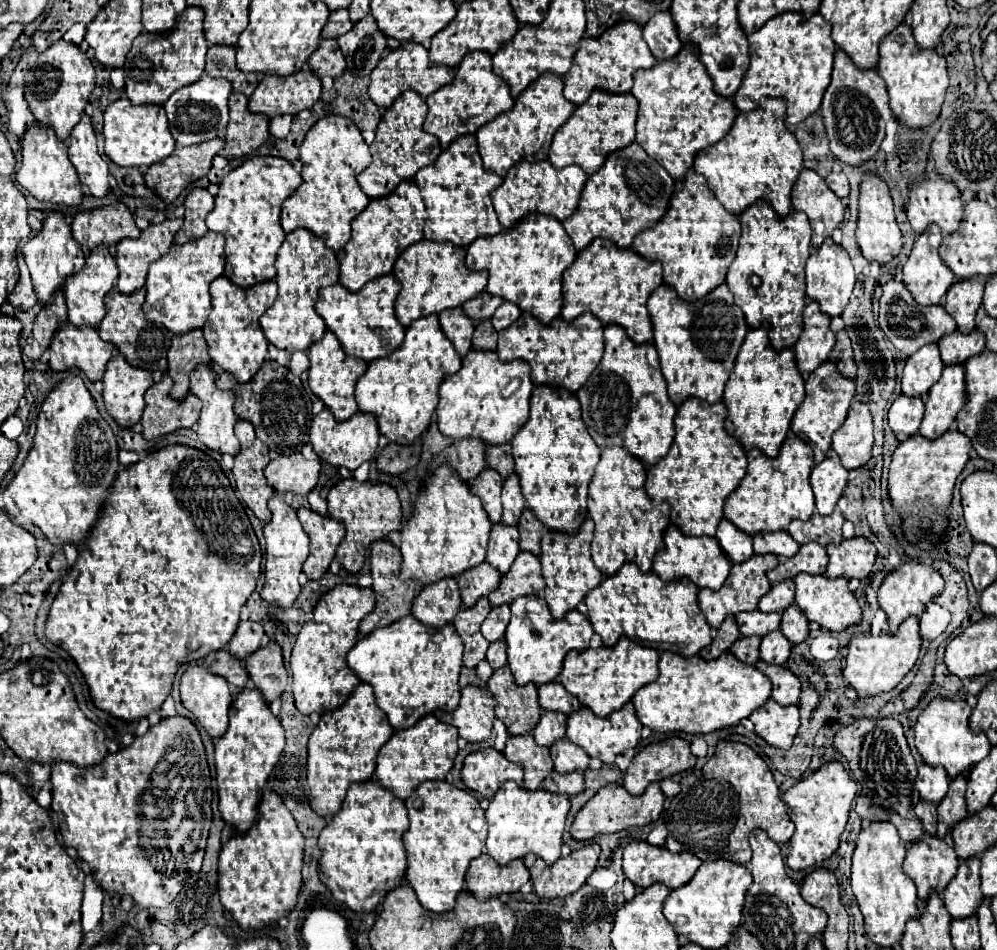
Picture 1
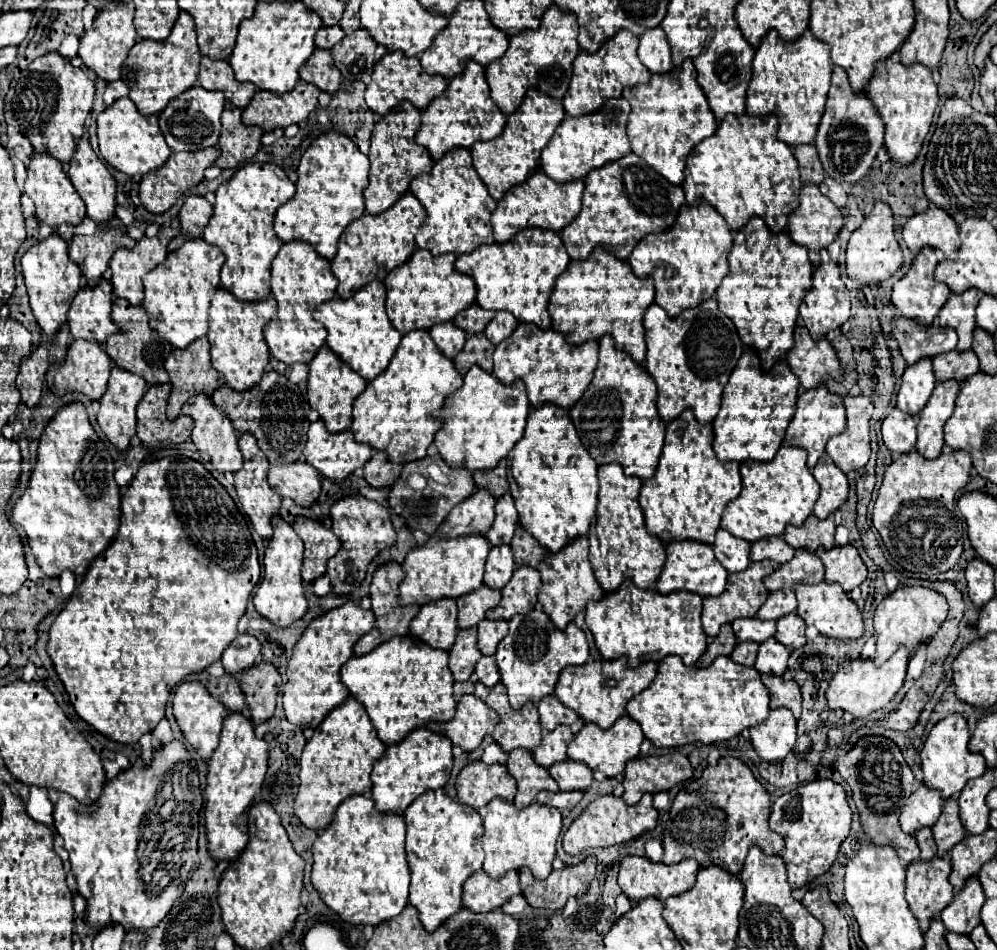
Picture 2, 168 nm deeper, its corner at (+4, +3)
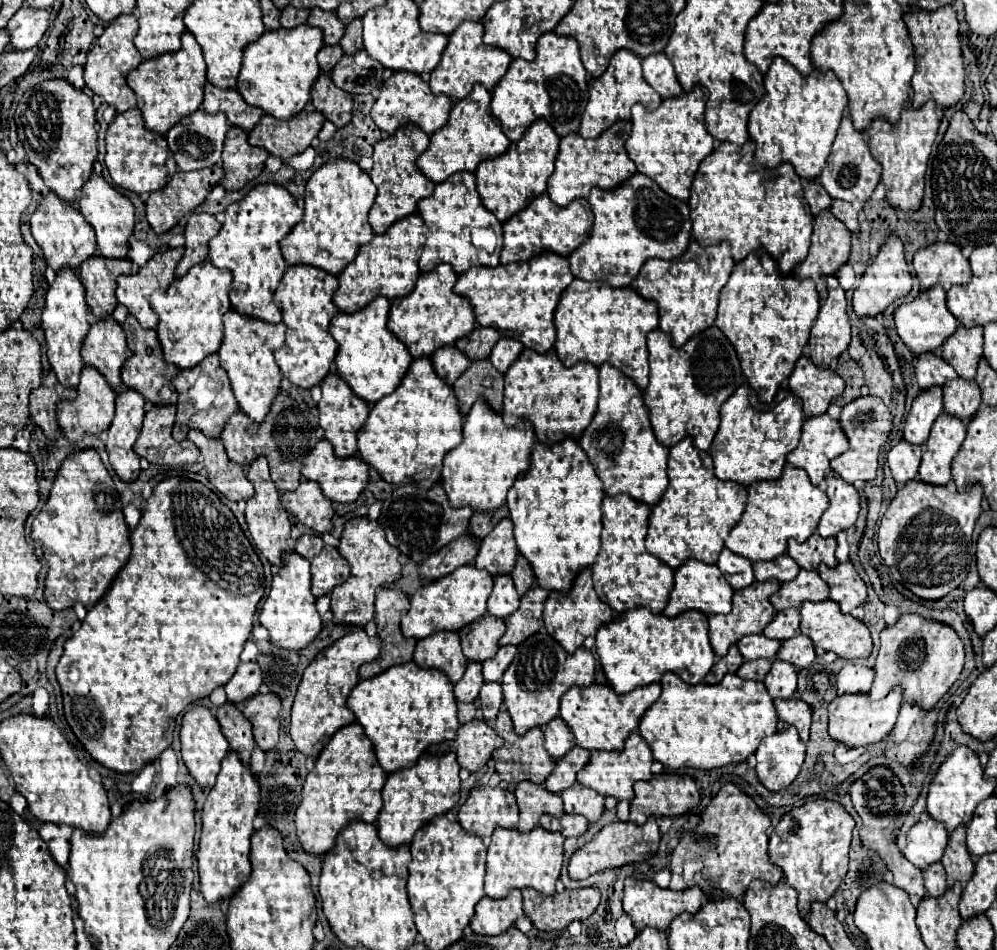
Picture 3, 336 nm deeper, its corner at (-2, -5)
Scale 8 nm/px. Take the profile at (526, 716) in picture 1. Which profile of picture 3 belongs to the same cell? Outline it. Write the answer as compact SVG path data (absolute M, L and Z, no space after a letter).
M501 711L499 717L495 719L495 731L497 735L503 737L503 747L495 749L493 751L493 761L495 761L495 771L499 773L501 781L507 781L507 783L521 783L521 781L531 781L531 783L545 783L545 779L549 777L549 773L553 771L555 767L555 761L549 757L549 753L545 753L545 747L543 747L543 733L541 729L533 729L533 731L527 731L525 735L515 735L513 731L513 723L509 719L509 713L507 711Z

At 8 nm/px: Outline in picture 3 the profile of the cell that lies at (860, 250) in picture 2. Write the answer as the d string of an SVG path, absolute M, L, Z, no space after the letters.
M889 237L889 241L881 247L879 255L869 261L865 275L861 277L859 289L853 293L853 311L857 317L877 317L899 297L909 295L911 291L911 273L903 255L903 243L897 237Z

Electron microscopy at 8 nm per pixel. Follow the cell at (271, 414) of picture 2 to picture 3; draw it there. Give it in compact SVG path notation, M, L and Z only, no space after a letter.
M281 391L275 397L271 411L267 413L263 423L255 423L245 413L237 411L237 415L233 415L229 419L229 425L223 431L223 445L225 445L227 457L241 467L249 467L249 463L253 463L253 459L257 459L261 455L267 457L269 467L271 467L271 479L277 485L277 489L279 491L295 491L301 483L301 473L299 473L301 463L303 463L305 455L317 443L315 429L317 429L317 421L313 417L313 413L305 405L297 405L297 401L293 397L289 397L287 393Z

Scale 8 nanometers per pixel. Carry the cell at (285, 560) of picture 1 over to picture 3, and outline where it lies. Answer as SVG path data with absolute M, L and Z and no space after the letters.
M285 553L285 567L281 567L275 577L271 591L263 603L259 623L269 631L269 641L281 649L297 651L305 649L313 639L319 635L323 623L319 617L319 611L315 607L315 597L311 593L311 573L309 573L309 561L305 561L297 553Z

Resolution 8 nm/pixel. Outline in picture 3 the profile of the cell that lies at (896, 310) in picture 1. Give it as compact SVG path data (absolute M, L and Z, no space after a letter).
M921 355L921 357L917 357L915 375L917 375L921 391L927 391L931 387L943 387L947 381L957 377L955 369L937 355Z

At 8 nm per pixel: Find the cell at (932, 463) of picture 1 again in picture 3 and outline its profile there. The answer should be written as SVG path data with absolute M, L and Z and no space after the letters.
M909 481L889 503L879 523L879 555L883 557L891 575L923 601L943 599L949 591L957 589L965 581L971 567L973 529L981 515L981 501L981 485L973 485L969 491L959 493L953 487L935 487L923 481Z

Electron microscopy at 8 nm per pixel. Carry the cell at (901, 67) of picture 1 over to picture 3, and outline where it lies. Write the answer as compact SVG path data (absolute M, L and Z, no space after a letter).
M933 101L925 103L921 109L913 109L911 105L907 105L901 113L897 127L889 127L885 119L877 119L867 129L869 151L877 159L877 163L881 163L883 167L881 181L885 185L885 199L893 209L915 211L921 207L927 161L937 137L937 129L939 129L939 119L937 119L937 107Z

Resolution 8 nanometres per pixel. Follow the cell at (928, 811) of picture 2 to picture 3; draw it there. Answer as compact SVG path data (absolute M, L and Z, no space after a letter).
M923 815L923 819L917 825L913 825L907 835L905 857L917 869L923 871L931 863L941 861L945 847L947 847L945 827L937 823L933 817Z

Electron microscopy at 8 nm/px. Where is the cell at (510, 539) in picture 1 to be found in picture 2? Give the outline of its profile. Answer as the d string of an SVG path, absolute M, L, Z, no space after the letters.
M509 545L491 547L487 563L485 563L485 583L493 589L503 589L507 585L507 579L511 579L515 571L515 561L511 555Z

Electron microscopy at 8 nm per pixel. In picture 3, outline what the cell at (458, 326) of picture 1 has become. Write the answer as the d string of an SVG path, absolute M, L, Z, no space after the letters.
M441 347L431 355L431 363L435 367L435 373L439 379L443 379L447 385L453 385L463 373L465 367L469 367L469 359L457 351L457 347Z

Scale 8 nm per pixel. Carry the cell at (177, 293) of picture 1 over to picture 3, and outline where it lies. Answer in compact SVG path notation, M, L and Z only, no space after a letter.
M209 261L195 265L181 279L175 279L163 293L151 297L151 307L159 315L157 335L163 347L165 363L173 363L181 371L199 365L207 355L213 355L221 347L223 339L223 315L231 309L229 303L231 275L227 269L217 269Z

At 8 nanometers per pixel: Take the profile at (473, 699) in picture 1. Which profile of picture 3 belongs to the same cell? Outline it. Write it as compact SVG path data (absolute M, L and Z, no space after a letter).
M469 721L461 725L457 731L457 739L449 743L449 749L455 751L457 761L469 773L479 771L489 759L493 749L499 749L503 739L485 723L485 721Z

